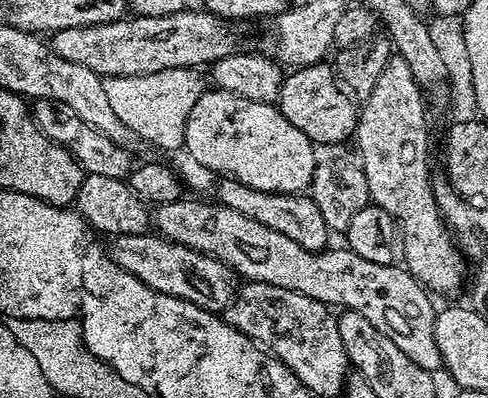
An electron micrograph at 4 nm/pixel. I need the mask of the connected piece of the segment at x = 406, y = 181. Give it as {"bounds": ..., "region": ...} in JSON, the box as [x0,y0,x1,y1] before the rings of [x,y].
{"bounds":[354,55,470,294],"region":[[[393,55],[378,78],[374,91],[370,91],[370,95],[363,98],[359,106],[354,142],[360,148],[358,161],[366,175],[371,204],[390,211],[392,218],[400,225],[400,234],[404,240],[403,264],[408,272],[415,275],[416,280],[433,294],[456,293],[463,285],[465,288],[470,266],[432,194],[428,173],[428,113],[424,110],[424,101],[425,94],[418,83],[414,83],[414,75],[406,59]]]}

